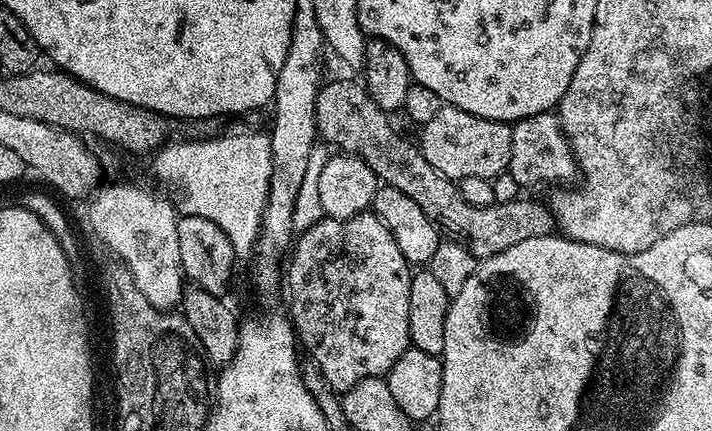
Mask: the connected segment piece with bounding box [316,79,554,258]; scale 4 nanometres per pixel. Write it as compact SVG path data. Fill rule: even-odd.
M359 79L336 80L332 88L321 87L320 97L316 100L316 131L321 141L329 140L324 142L341 153L362 157L387 187L402 190L402 194L409 196L421 208L426 218L469 248L473 256L483 258L502 254L502 250L510 250L510 246L526 242L526 238L553 235L554 221L547 203L535 204L521 198L490 206L470 206L470 202L462 198L459 183L438 174L438 170L426 162L419 147L399 136L388 120L391 120L389 113L376 105Z

